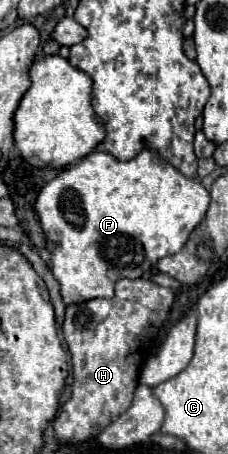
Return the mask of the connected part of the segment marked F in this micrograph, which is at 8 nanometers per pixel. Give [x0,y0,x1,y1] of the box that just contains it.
[34,148,210,304]

